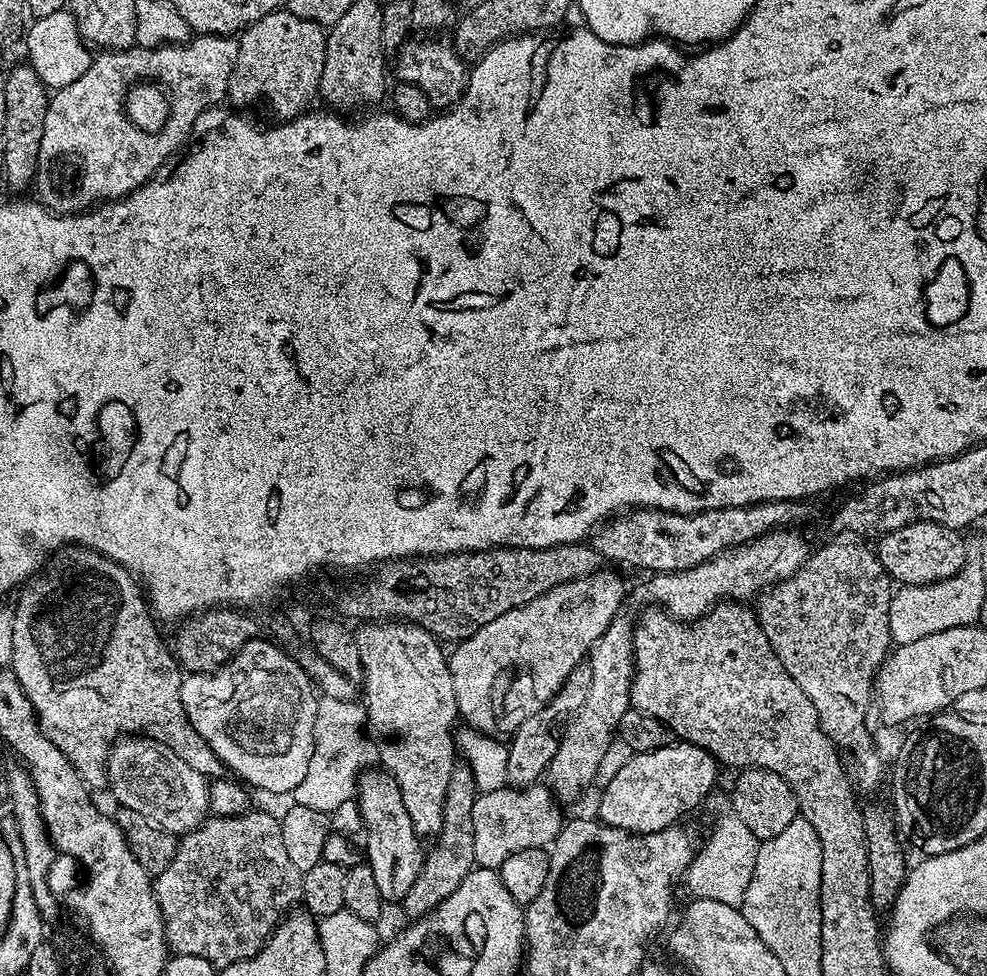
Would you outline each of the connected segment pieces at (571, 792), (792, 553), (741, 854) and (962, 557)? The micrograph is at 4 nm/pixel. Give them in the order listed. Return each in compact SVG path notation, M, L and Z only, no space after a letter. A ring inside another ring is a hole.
M616 615L592 647L586 663L590 666L590 694L586 702L567 721L560 745L546 773L547 783L561 801L572 800L584 787L591 785L606 748L617 735L620 719L630 708L628 695L632 685L633 617ZM564 799L564 800L563 800Z
M784 530L779 534L759 536L748 544L740 544L737 548L722 552L712 560L702 562L685 572L649 575L645 584L638 585L633 592L631 589L631 599L633 596L640 606L659 606L671 616L685 622L699 620L709 608L725 598L736 602L751 601L752 595L755 597L761 590L787 580L808 559L808 540L796 532L799 531Z
M725 811L725 816L720 816L712 824L712 833L708 836L708 841L704 845L699 845L698 851L692 857L692 864L686 873L688 888L693 893L693 897L702 900L713 900L714 902L726 902L726 906L740 908L746 898L746 886L750 886L750 878L754 878L754 862L758 862L758 850L761 841L757 840L756 835L738 818L735 812Z
M919 520L879 537L877 544L880 545L875 545L874 551L897 585L933 584L961 572L964 563L970 559L970 552L960 536L963 535L957 529Z

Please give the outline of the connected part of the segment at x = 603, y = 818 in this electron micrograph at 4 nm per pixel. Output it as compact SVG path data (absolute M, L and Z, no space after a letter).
M673 742L661 749L648 753L635 753L632 759L622 766L610 783L599 789L600 801L596 804L595 815L603 824L621 828L627 832L660 832L663 828L673 827L687 812L692 812L712 790L716 782L718 761L702 746L687 742Z

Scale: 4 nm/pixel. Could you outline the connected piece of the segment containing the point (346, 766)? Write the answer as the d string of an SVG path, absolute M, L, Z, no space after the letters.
M320 696L317 699L314 714L314 746L336 746L338 758L326 758L334 760L334 770L330 772L332 776L326 780L326 788L322 790L320 798L312 800L312 810L318 810L318 806L322 806L322 812L330 814L330 806L337 808L342 806L342 802L355 797L360 773L365 767L364 740L366 744L366 709L359 699L343 700L329 696Z

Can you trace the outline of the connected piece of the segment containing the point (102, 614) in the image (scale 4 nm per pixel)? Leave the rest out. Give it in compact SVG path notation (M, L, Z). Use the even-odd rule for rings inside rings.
M68 546L57 551L52 558L52 565L45 572L43 569L39 574L33 576L27 584L19 589L18 595L15 597L17 600L16 604L14 603L14 654L10 665L10 670L18 678L22 690L26 690L26 698L30 698L32 709L36 711L36 721L40 724L40 732L43 736L50 742L54 742L54 746L58 746L58 750L62 750L62 754L72 763L76 773L92 790L100 787L103 789L107 785L108 752L117 740L126 736L146 736L149 740L157 740L159 744L170 746L170 750L174 750L174 754L178 754L178 758L182 758L182 762L194 766L194 770L198 770L198 774L202 774L206 778L223 777L226 772L224 763L212 753L208 743L197 734L194 726L188 720L180 697L182 669L173 649L169 645L168 648L164 645L164 640L160 637L159 630L156 629L158 627L157 621L150 611L145 593L136 578L120 564L116 564L110 558L106 558L100 552L94 552L90 548Z

